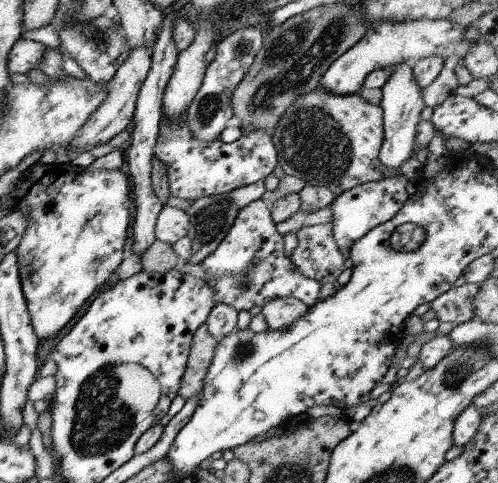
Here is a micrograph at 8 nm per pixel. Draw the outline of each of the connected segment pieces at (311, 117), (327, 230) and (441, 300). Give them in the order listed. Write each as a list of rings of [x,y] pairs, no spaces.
[[[319,87],[289,104],[270,140],[285,175],[311,186],[329,188],[337,197],[355,186],[387,178],[385,168],[378,162],[382,128],[379,106],[365,102],[359,93],[337,96]]]
[[[332,224],[305,226],[295,232],[297,246],[289,255],[291,263],[306,278],[319,285],[333,283],[344,270],[345,255],[339,252],[332,236]]]
[[[474,283],[451,288],[433,300],[429,310],[439,323],[463,324],[473,319],[473,296],[478,289],[479,285]]]

